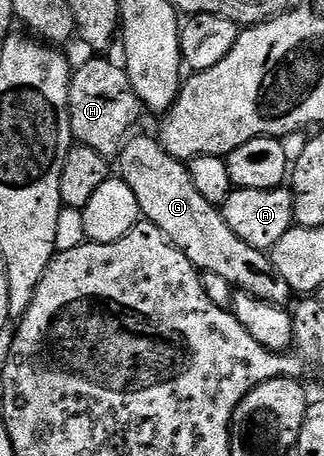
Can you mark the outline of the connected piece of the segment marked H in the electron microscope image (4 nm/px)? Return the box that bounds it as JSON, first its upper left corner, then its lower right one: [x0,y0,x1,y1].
[70,61,142,159]

